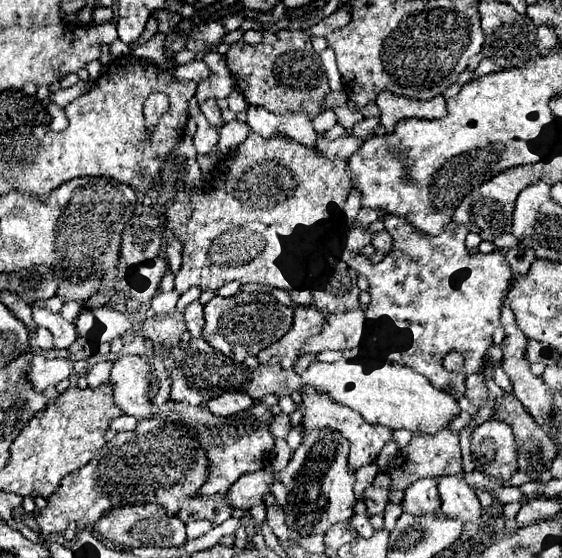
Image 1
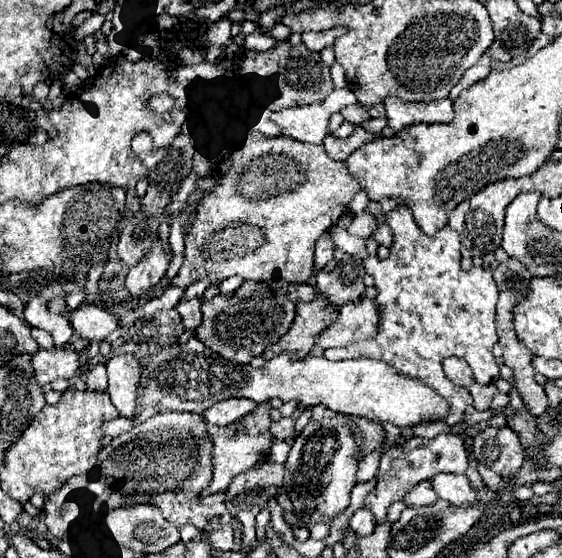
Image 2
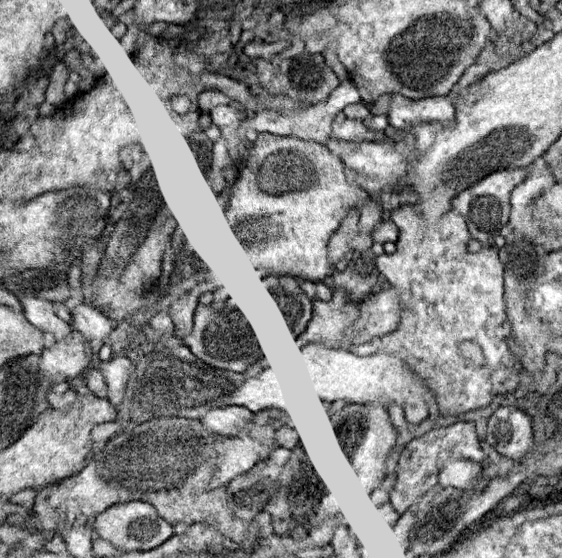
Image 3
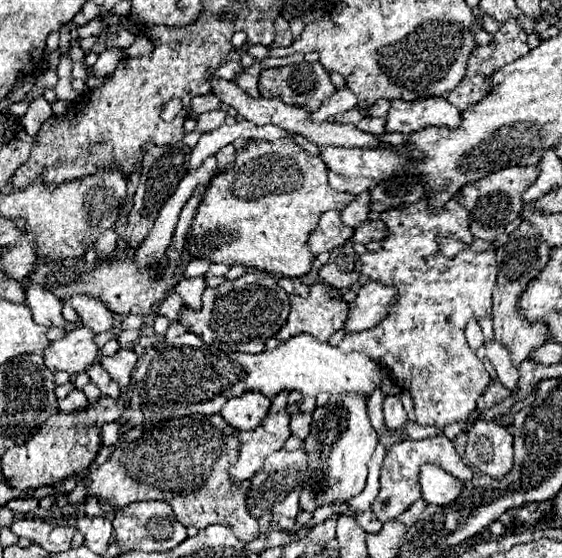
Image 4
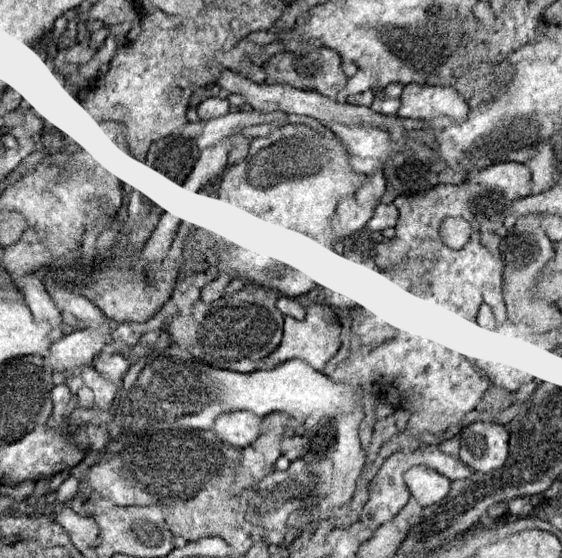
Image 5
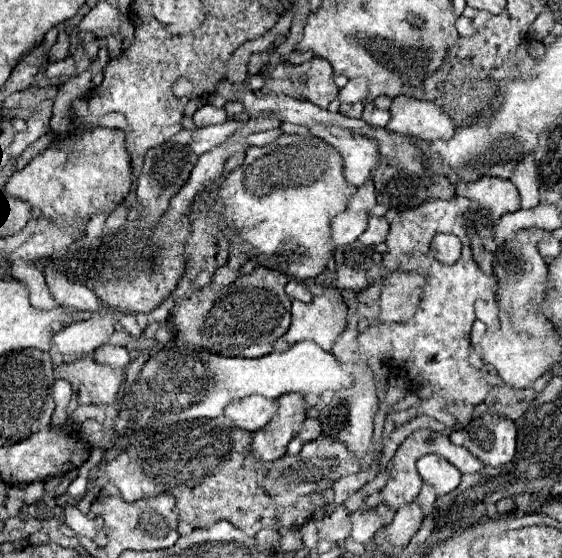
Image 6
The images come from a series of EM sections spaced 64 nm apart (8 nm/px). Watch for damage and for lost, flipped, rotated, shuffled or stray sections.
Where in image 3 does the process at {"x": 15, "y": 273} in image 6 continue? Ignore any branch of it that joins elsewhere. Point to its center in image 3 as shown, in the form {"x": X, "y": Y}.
{"x": 39, "y": 313}

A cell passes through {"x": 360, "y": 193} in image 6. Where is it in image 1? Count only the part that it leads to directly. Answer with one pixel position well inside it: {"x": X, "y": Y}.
{"x": 356, "y": 240}

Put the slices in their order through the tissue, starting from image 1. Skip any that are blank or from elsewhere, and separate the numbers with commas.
1, 2, 3, 4, 5, 6

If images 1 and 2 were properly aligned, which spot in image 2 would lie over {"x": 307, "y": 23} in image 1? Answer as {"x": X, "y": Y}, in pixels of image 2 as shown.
{"x": 313, "y": 29}

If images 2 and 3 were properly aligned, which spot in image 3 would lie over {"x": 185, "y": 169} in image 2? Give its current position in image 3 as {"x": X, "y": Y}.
{"x": 206, "y": 160}

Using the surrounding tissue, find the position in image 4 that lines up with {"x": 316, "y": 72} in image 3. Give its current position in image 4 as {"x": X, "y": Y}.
{"x": 314, "y": 79}

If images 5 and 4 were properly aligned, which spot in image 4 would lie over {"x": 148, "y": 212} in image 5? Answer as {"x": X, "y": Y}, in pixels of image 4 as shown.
{"x": 152, "y": 200}

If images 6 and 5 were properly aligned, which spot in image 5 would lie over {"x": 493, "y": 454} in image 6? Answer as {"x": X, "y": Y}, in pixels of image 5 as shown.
{"x": 484, "y": 459}

